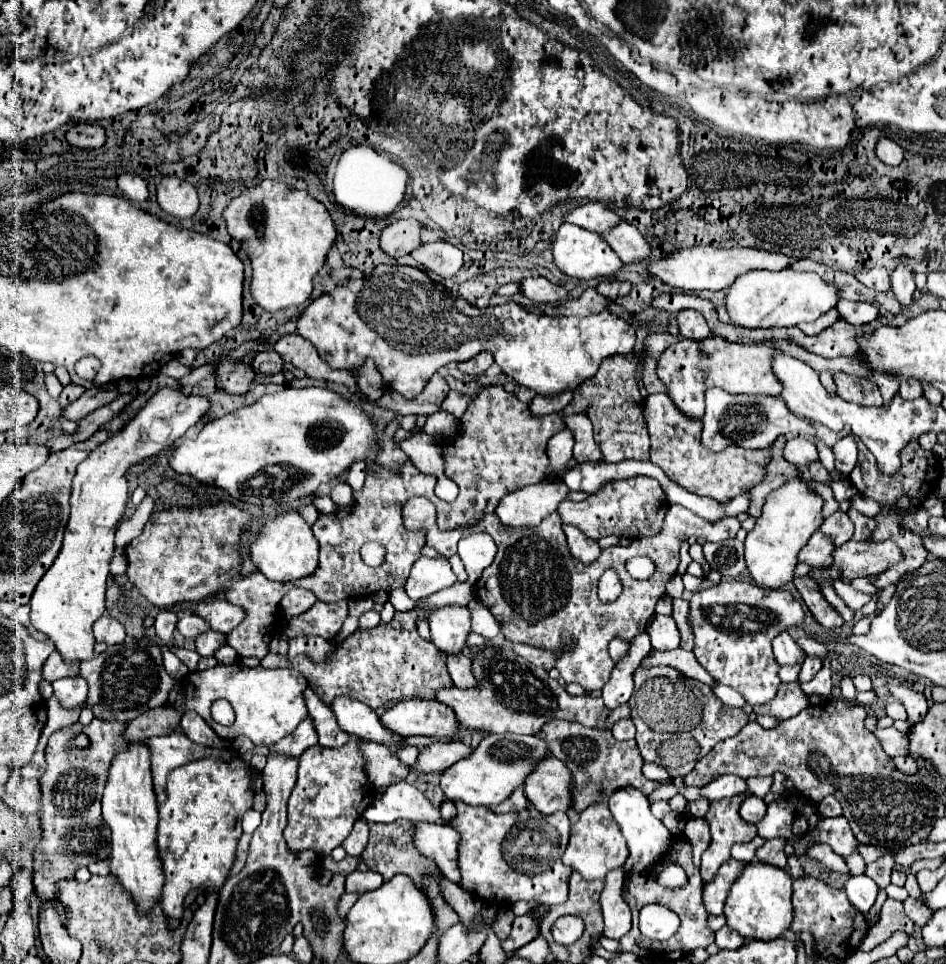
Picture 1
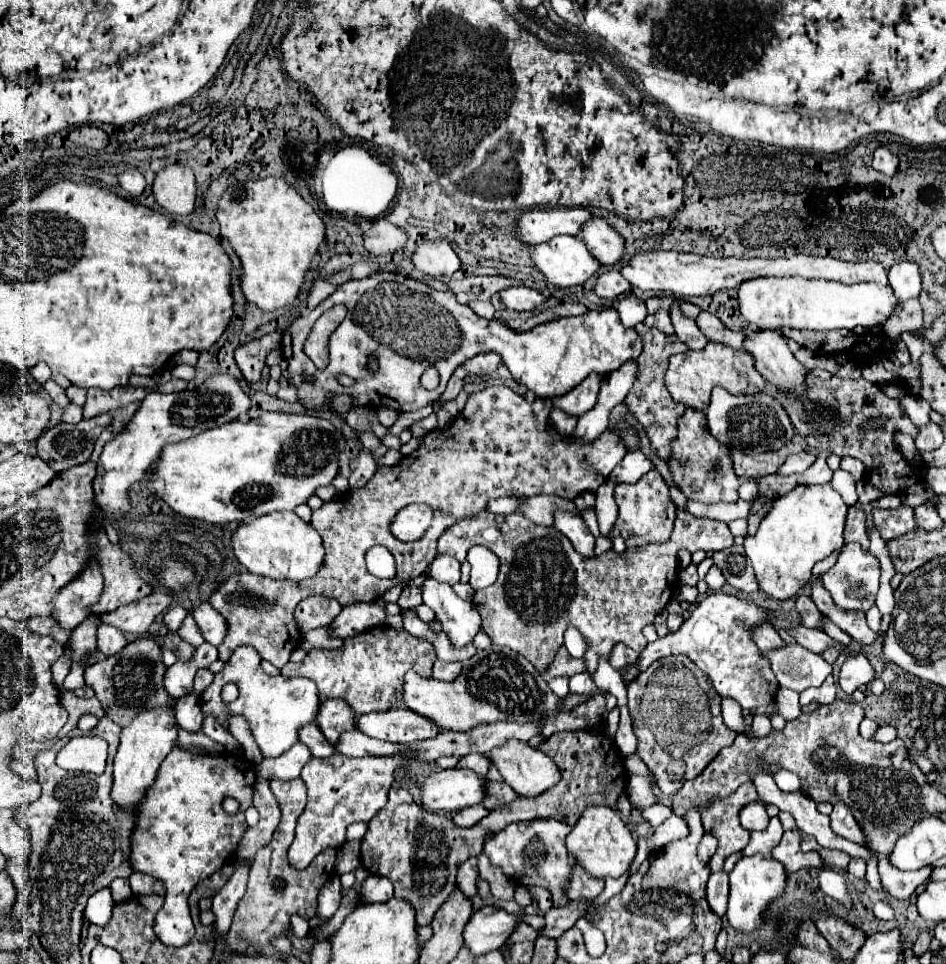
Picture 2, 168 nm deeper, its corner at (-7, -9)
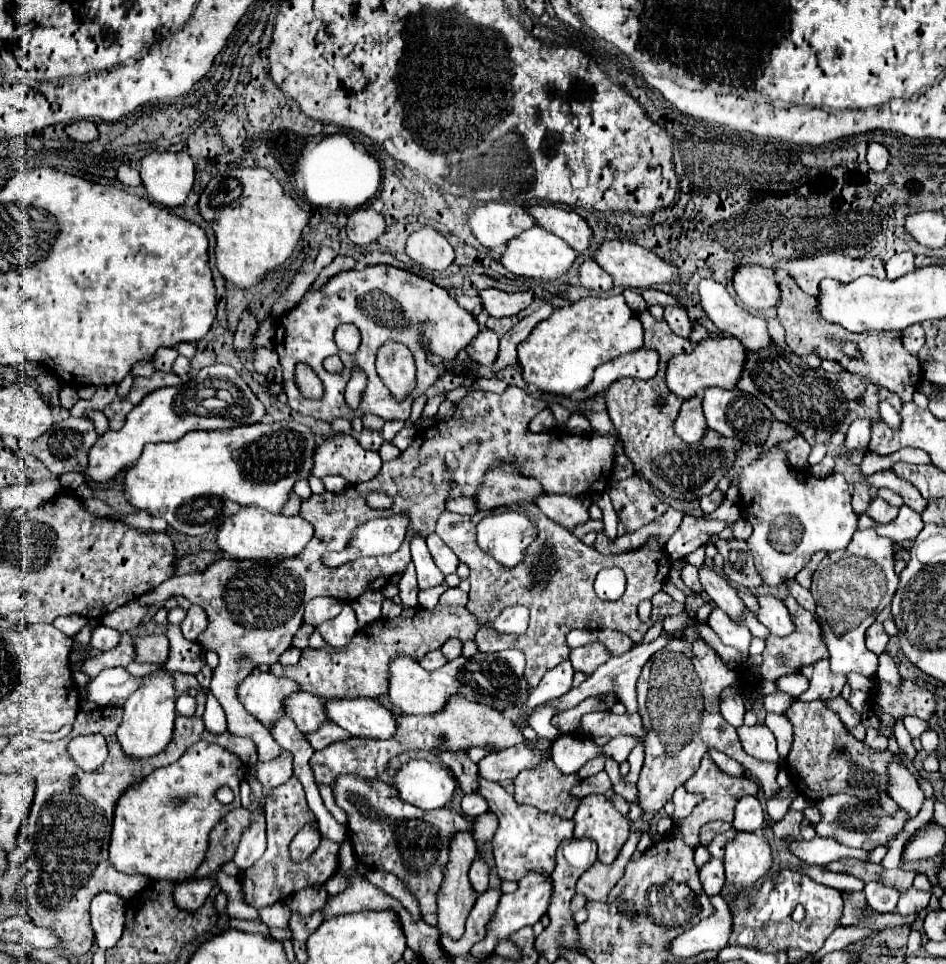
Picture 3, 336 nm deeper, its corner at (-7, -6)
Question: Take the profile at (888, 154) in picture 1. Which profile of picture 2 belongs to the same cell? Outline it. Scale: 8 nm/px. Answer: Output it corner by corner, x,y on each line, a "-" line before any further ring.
879,147
873,155
873,167
885,175
895,175
899,167
899,159
885,147

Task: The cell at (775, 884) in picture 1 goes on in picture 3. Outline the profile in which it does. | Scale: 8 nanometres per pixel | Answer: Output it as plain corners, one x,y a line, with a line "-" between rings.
737,832
735,838
725,844
725,876
735,886
749,888
749,886
757,884
763,876
767,876
771,864
773,864
773,860
771,860
769,844
767,844
765,836
759,832

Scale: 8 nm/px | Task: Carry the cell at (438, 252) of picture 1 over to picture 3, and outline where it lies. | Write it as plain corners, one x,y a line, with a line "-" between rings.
427,226
407,238
405,252
413,262
427,270
445,270
455,258
451,244
437,230

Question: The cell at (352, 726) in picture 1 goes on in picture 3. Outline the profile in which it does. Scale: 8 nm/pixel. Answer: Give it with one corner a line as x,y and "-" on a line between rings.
301,690
285,698
285,712
301,732
313,732
327,720
321,698

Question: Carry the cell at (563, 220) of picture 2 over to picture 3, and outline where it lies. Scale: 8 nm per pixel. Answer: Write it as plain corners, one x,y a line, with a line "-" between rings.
489,202
475,206
467,212
467,224
471,234
489,250
501,252
505,244
535,226
535,220
523,206
511,206
505,202

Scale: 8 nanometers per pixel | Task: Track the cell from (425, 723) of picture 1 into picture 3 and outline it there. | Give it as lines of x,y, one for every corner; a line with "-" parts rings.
329,698
323,700
327,720
335,722
351,736
389,738
395,734
393,714
373,698

